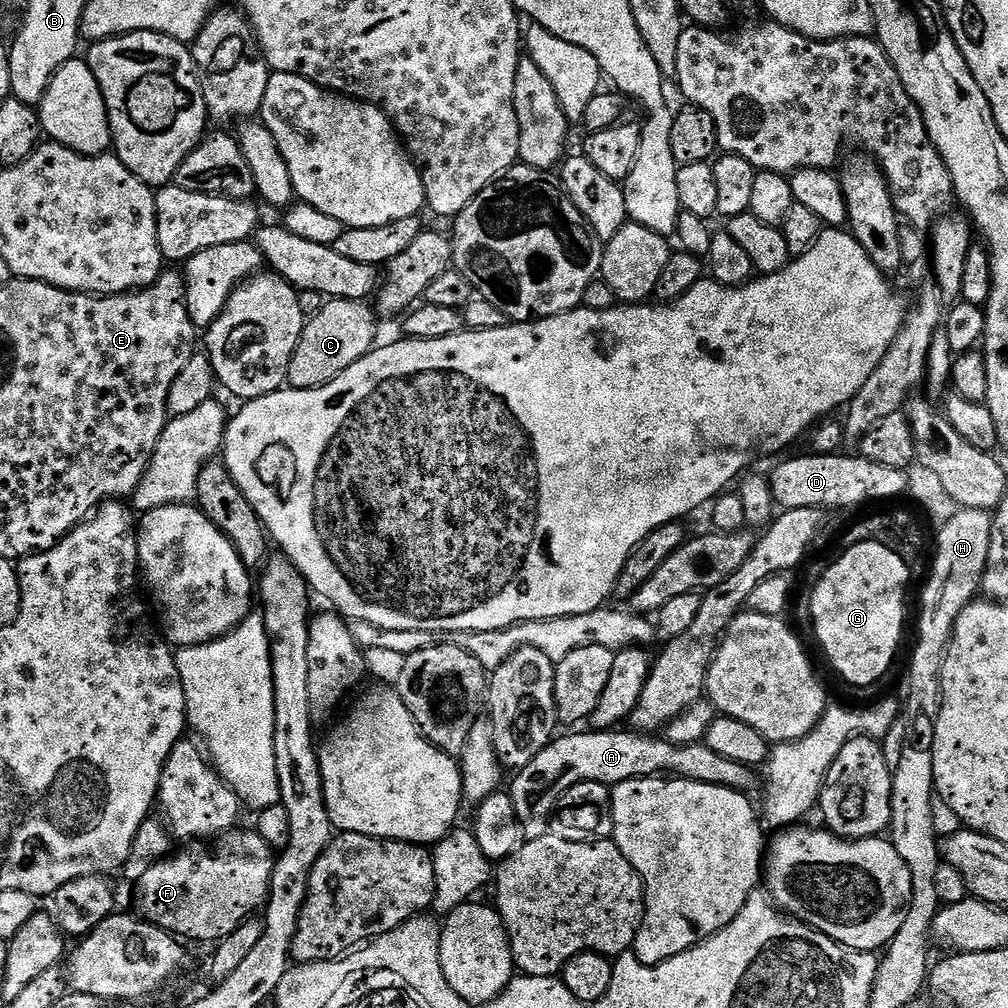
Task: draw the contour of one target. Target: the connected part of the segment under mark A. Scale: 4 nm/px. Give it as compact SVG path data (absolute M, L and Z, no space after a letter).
M587 730L573 736L557 735L552 743L540 751L524 768L515 773L510 787L510 795L524 835L528 840L536 840L549 831L553 812L560 799L571 788L582 782L598 782L615 786L627 780L656 778L661 774L671 774L676 778L697 780L707 784L717 784L727 788L737 788L740 792L751 793L756 784L756 776L749 765L730 762L722 754L714 754L701 742L699 744L674 744L667 738L657 738L652 734L641 734L635 730Z

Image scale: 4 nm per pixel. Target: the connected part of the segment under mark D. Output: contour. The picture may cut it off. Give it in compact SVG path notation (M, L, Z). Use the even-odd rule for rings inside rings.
M859 454L796 456L793 460L784 460L773 472L770 472L772 496L781 509L789 508L856 508L859 504L868 504L871 500L888 500L891 496L904 496L908 491L908 474L903 468L878 466L878 462L865 460Z

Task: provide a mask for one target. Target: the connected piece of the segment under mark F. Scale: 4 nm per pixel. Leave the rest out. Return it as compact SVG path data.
M255 830L224 833L211 846L188 846L185 852L169 855L157 861L146 876L135 885L135 911L149 924L155 924L171 932L173 937L188 940L212 940L219 942L241 923L265 907L268 893L272 891L272 879L276 870L277 853Z

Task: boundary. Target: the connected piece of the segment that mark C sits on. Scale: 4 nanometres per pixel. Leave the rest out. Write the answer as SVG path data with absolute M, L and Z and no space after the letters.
M329 299L324 309L305 323L304 333L288 367L287 383L294 388L320 388L372 351L377 343L377 313L368 306L359 300Z

